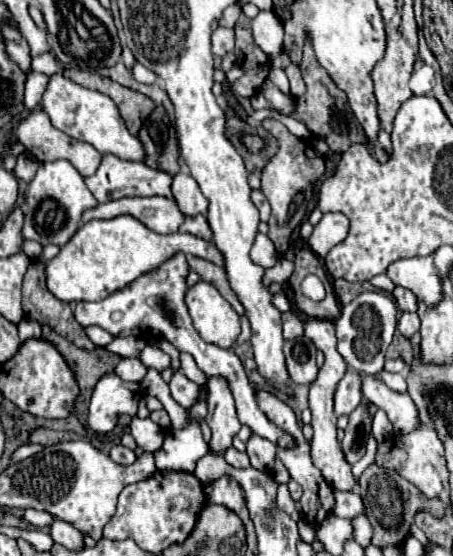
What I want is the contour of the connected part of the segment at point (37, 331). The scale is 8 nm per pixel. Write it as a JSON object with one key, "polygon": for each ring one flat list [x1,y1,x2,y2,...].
{"polygon":[[24,319,18,325,18,333,20,333,22,341,28,341,28,339,34,339,34,337,42,337,42,327,40,327,40,323,36,323,32,319]]}

